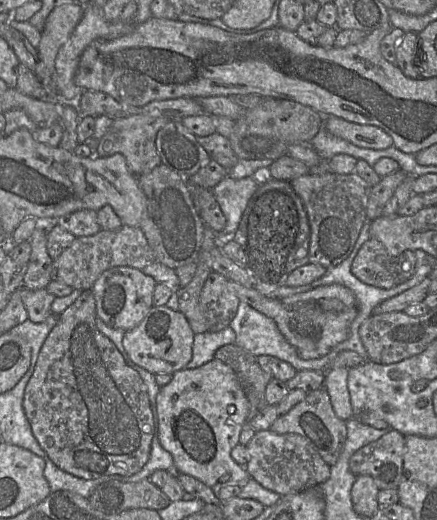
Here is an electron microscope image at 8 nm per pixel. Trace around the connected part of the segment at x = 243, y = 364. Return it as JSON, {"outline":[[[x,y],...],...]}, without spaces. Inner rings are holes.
{"outline":[[[236,344],[220,347],[214,358],[230,366],[238,376],[249,403],[246,422],[250,421],[267,405],[265,389],[272,376],[260,367],[257,356]]]}

